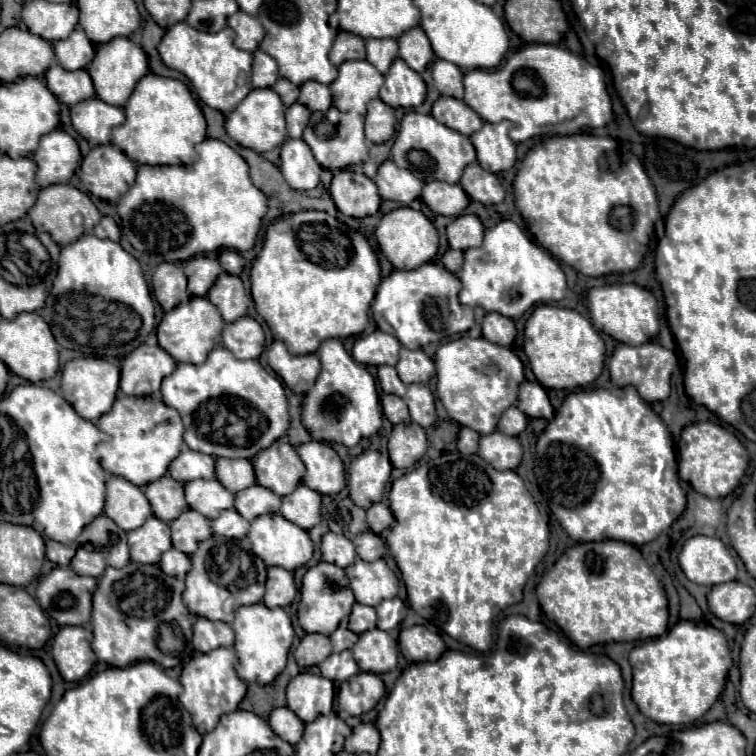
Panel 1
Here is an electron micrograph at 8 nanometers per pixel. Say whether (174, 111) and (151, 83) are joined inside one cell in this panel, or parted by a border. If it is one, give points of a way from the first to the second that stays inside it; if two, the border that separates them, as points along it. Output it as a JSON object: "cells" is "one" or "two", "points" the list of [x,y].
{"cells":"one","points":[[177,108]]}

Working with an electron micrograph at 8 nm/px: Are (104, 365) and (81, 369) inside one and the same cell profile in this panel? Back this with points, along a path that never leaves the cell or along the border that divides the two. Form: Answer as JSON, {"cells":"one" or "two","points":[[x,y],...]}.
{"cells":"one","points":[[93,367]]}

